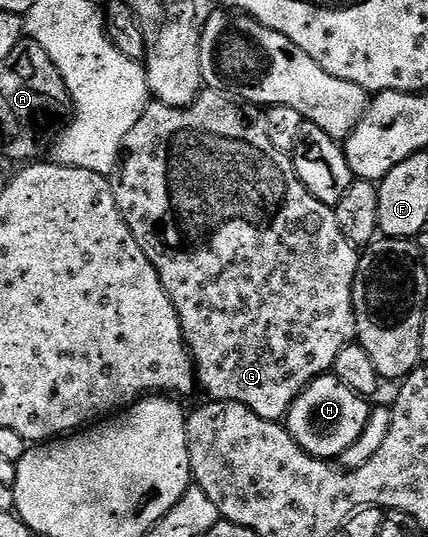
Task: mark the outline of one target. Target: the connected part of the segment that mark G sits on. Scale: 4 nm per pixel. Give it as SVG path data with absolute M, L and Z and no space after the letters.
M206 88L187 107L176 109L153 101L143 111L139 123L127 131L127 139L121 144L121 160L112 182L115 203L143 255L155 267L162 287L167 291L177 312L185 345L193 359L195 381L205 388L205 397L215 401L234 401L247 407L268 421L280 422L302 391L316 377L324 377L339 359L343 347L354 344L357 328L353 310L353 284L357 270L358 250L339 231L337 220L330 206L319 203L303 187L295 175L292 164L282 159L269 142L269 136L260 124L245 118L246 110L234 98Z

